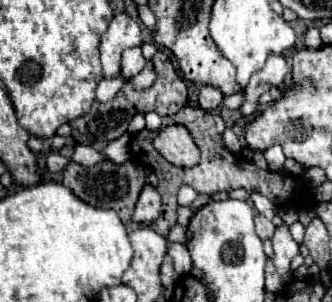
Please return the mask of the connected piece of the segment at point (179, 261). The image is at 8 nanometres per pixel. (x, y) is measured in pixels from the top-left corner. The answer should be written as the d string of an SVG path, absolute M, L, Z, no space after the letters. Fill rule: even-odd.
M170 242L168 244L168 254L174 262L174 270L182 276L182 274L188 274L192 270L192 258L190 258L190 252L186 248L186 244L178 244L178 242Z

